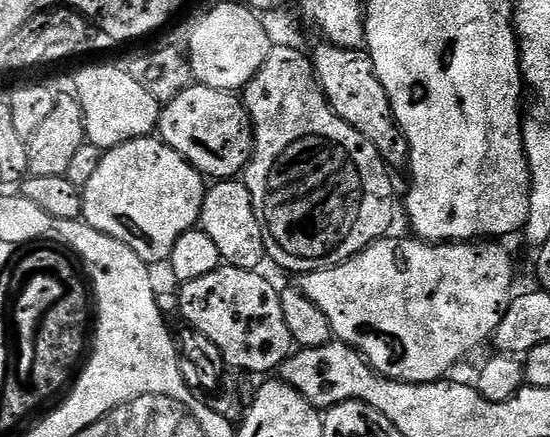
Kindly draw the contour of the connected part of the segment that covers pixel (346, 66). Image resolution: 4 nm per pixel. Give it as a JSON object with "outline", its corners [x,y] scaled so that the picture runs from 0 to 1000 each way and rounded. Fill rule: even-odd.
{"outline":[[[585,98],[573,114],[564,114],[565,151],[573,158],[573,178],[595,220],[595,231],[635,291],[656,300],[678,336],[696,357],[705,380],[738,380],[744,362],[744,327],[722,281],[718,259],[707,236],[707,217],[700,199],[693,199],[693,181],[685,181],[685,162],[678,153],[678,135],[665,110],[629,112],[600,98]]]}

